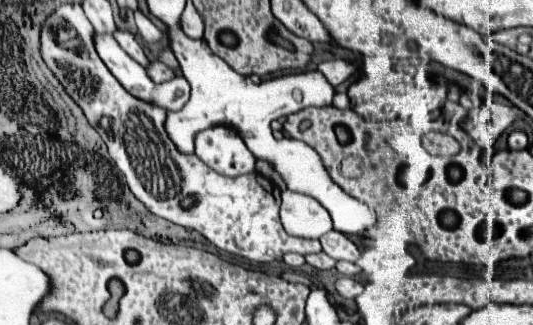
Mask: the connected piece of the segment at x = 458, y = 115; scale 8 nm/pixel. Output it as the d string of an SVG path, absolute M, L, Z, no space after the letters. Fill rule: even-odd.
M447 101L443 105L443 119L445 121L449 121L449 123L461 123L465 117L467 117L467 111L459 103Z

